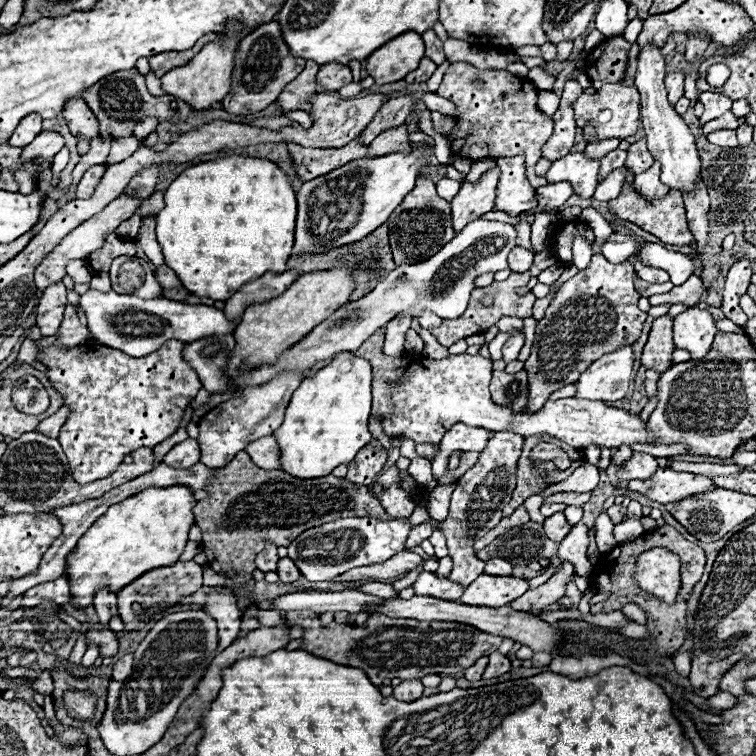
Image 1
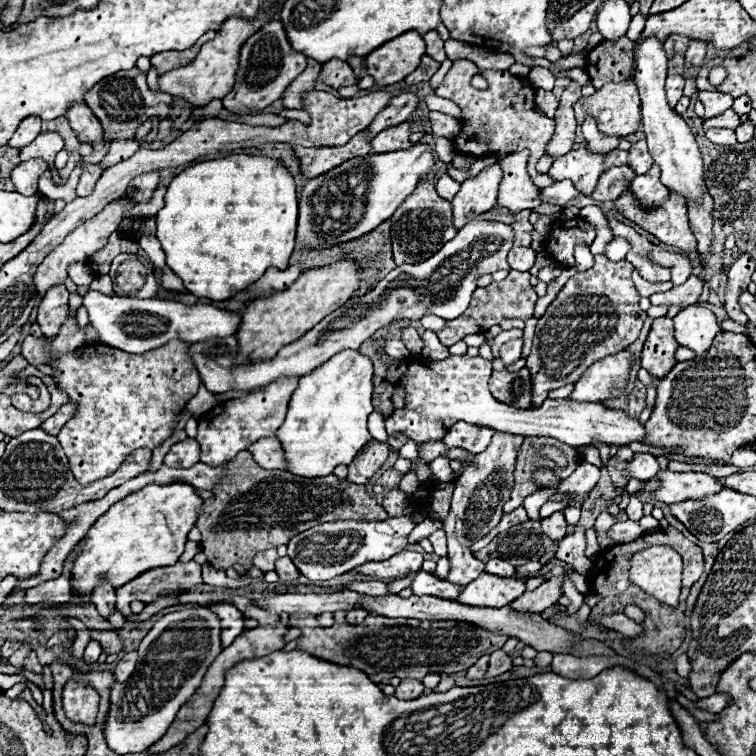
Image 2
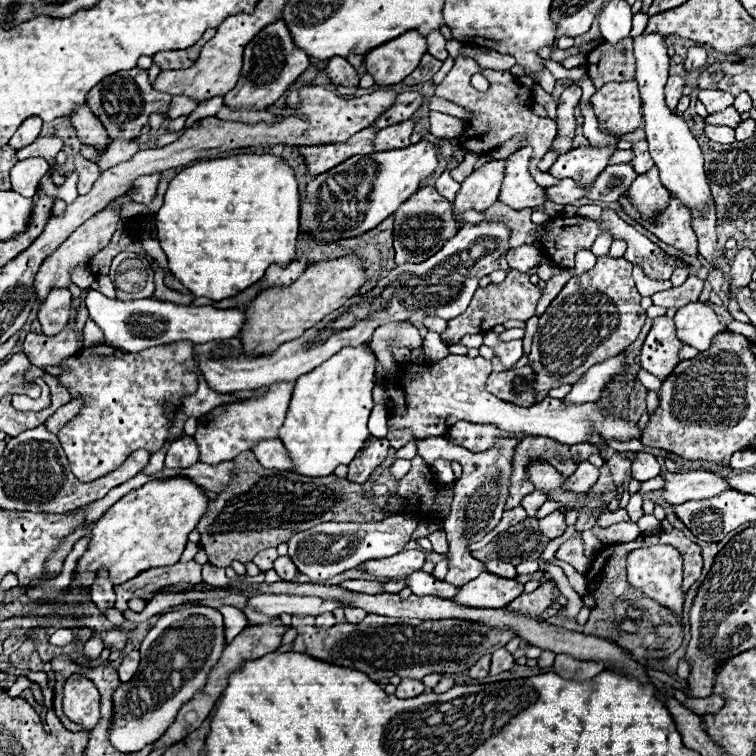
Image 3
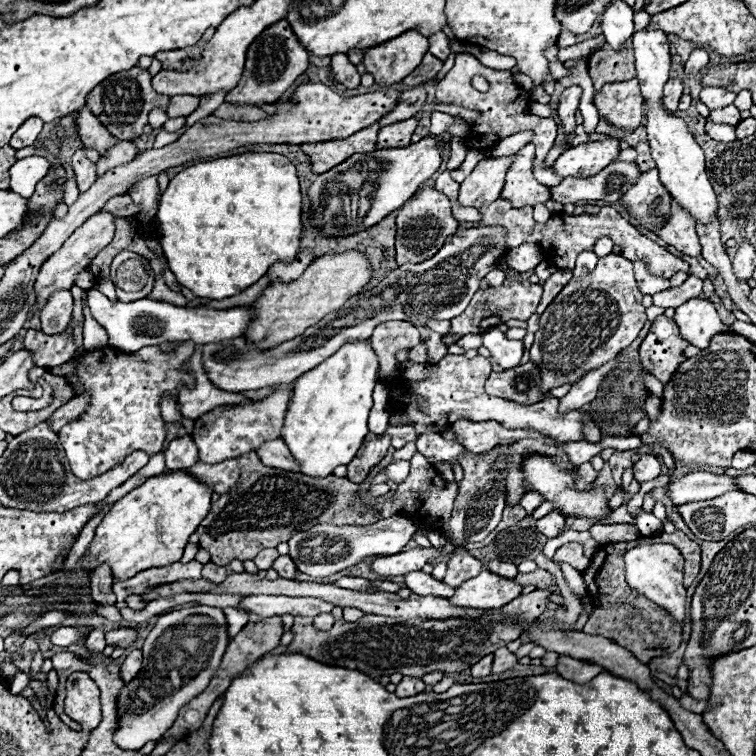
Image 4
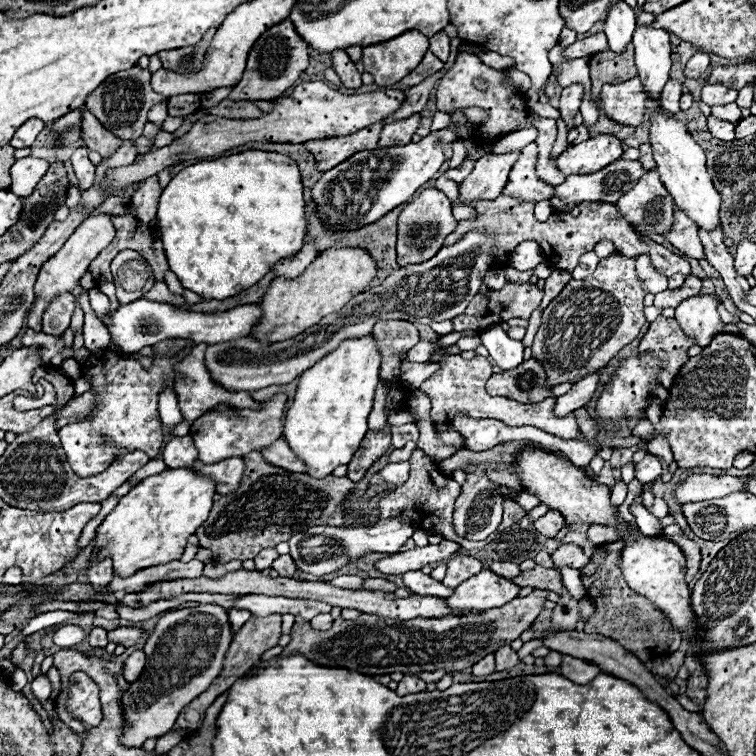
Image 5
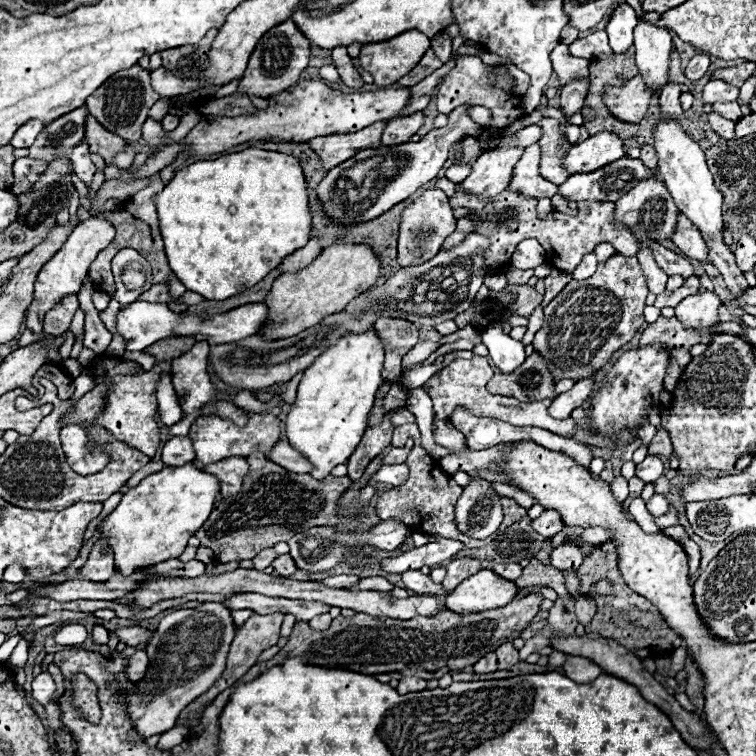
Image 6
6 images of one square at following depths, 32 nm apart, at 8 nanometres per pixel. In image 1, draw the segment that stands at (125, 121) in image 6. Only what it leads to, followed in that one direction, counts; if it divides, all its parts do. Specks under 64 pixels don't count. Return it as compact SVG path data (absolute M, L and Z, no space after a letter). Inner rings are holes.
M134 68L134 70L122 70L118 74L110 74L102 78L102 82L96 82L90 90L82 94L90 110L96 114L100 122L100 134L108 136L108 140L114 138L128 138L134 136L134 128L140 120L146 116L156 116L158 120L170 120L174 116L174 110L170 108L170 96L152 96L148 94L144 76Z

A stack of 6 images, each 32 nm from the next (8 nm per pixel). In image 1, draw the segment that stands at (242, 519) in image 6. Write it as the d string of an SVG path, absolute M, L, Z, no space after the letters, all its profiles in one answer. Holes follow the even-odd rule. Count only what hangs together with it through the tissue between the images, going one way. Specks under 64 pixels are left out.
M240 452L228 466L224 466L218 472L218 478L210 482L206 488L208 498L200 500L194 508L196 514L196 526L202 530L202 546L208 556L208 564L216 570L226 574L228 570L234 570L236 582L248 582L252 576L254 558L256 554L266 546L266 540L274 546L288 546L298 534L306 532L308 528L320 526L324 522L334 522L338 518L378 518L378 520L390 520L386 510L380 506L380 500L368 492L366 486L352 484L344 478L336 476L324 476L324 478L294 478L288 472L282 470L262 470L254 466L252 458L246 452Z

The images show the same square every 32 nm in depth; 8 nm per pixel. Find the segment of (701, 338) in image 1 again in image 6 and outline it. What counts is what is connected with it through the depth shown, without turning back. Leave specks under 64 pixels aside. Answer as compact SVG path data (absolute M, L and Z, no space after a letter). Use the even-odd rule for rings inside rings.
M704 290L704 292L696 292L690 298L684 298L676 306L676 316L682 318L682 322L686 322L686 326L700 330L704 334L702 342L710 342L708 328L718 324L720 306L722 306L722 300L718 298L718 294Z

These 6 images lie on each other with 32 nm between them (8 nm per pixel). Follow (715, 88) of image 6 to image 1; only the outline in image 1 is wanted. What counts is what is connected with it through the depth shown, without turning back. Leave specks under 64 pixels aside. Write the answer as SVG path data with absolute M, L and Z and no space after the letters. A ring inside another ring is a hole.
M700 92L700 102L704 104L704 114L700 116L702 124L722 116L724 112L728 112L732 108L732 100L718 92Z

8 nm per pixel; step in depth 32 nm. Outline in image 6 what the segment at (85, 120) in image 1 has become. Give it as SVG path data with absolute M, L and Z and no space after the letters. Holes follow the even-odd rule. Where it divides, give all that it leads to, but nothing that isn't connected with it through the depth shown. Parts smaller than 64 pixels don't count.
M88 116L86 120L86 142L90 142L90 150L100 154L108 164L112 164L114 156L126 148L126 142L122 142L122 138L110 134L108 130L102 130L102 126L98 126L92 116Z

